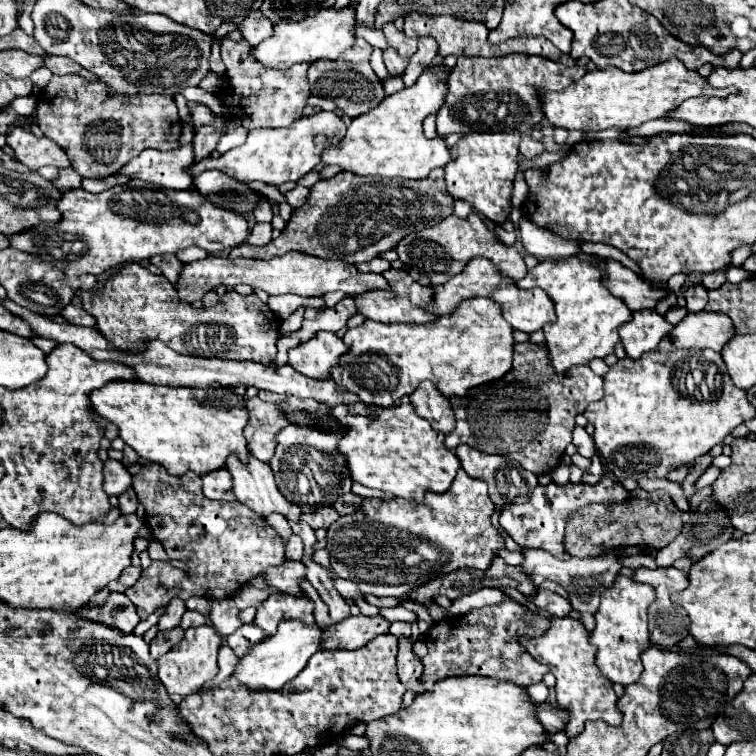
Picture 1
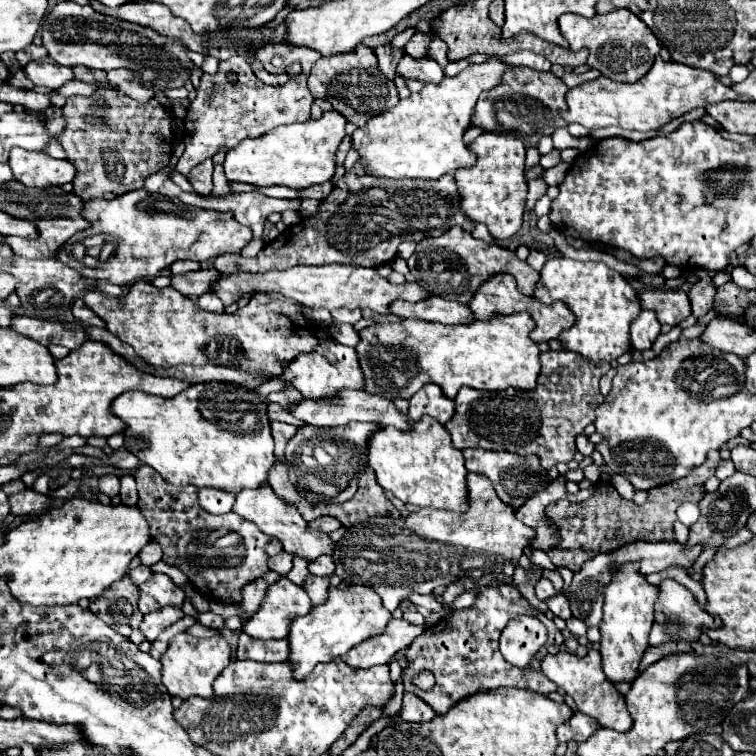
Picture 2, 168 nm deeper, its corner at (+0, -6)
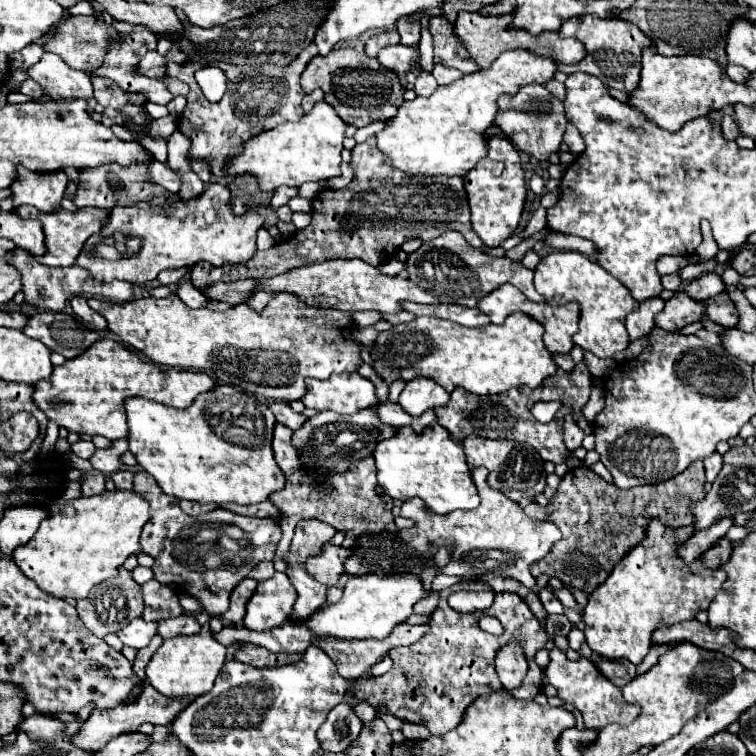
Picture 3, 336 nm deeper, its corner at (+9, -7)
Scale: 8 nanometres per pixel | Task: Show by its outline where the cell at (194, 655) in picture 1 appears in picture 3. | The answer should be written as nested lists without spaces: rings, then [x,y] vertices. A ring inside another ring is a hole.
[[[205,624],[199,634],[175,636],[165,640],[147,664],[147,682],[165,696],[201,696],[213,688],[215,678],[221,672],[221,666],[225,664],[225,656],[227,648],[213,638],[213,632]]]

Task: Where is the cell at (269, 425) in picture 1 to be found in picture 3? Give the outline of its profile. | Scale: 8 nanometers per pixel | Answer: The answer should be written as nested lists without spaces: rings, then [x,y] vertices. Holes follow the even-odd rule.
[[[283,424],[275,426],[273,452],[275,452],[277,464],[285,472],[287,484],[283,490],[269,496],[269,500],[283,512],[281,528],[283,528],[285,536],[293,536],[293,528],[297,526],[297,522],[309,520],[309,518],[323,520],[323,522],[331,524],[335,530],[353,534],[355,538],[361,534],[385,534],[385,532],[397,534],[399,532],[399,528],[395,528],[393,514],[385,508],[385,502],[383,502],[381,494],[377,492],[377,472],[375,472],[373,454],[351,462],[349,468],[339,478],[335,476],[335,482],[329,478],[321,480],[319,476],[309,474],[305,470],[303,462],[299,460],[297,448],[291,444],[291,434],[293,434],[291,428],[287,428]]]

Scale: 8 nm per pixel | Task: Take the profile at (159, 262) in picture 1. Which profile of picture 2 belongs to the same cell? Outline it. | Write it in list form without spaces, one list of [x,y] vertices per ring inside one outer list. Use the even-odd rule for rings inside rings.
[[[200,269],[200,271],[188,271],[184,275],[170,275],[172,287],[176,291],[180,291],[186,297],[200,297],[202,293],[210,291],[210,285],[218,279],[218,271],[216,269]]]

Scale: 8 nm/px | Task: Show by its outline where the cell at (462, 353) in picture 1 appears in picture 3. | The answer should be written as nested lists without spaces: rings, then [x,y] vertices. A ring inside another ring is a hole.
[[[513,312],[507,316],[507,320],[501,326],[489,324],[481,328],[467,328],[449,320],[439,320],[439,318],[415,318],[413,322],[393,326],[389,332],[381,332],[377,338],[377,348],[371,352],[375,360],[375,370],[383,376],[387,384],[391,384],[397,378],[403,378],[405,382],[417,378],[417,376],[427,376],[439,382],[447,392],[453,392],[453,388],[461,386],[467,392],[487,396],[487,394],[503,394],[513,386],[529,386],[537,388],[541,382],[557,372],[557,364],[547,352],[543,344],[543,326],[533,320],[531,316],[523,312]]]

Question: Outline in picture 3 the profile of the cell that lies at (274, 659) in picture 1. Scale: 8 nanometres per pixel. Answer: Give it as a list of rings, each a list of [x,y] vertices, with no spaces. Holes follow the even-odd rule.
[[[363,574],[351,576],[347,580],[343,598],[337,604],[323,604],[315,612],[307,626],[315,636],[335,636],[335,638],[387,638],[395,626],[403,624],[411,614],[413,606],[425,598],[425,588],[415,574]]]

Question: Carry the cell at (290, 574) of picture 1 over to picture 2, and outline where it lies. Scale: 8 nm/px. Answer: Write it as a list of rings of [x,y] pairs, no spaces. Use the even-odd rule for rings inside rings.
[[[270,571],[270,573],[266,573],[266,575],[262,575],[260,579],[248,583],[248,587],[244,587],[244,591],[242,591],[244,595],[242,595],[242,603],[240,603],[240,605],[246,609],[248,617],[256,613],[256,609],[258,609],[258,607],[262,605],[262,601],[264,601],[264,595],[266,595],[268,587],[270,587],[272,583],[276,583],[278,579],[280,579],[280,575],[274,573],[274,571]]]

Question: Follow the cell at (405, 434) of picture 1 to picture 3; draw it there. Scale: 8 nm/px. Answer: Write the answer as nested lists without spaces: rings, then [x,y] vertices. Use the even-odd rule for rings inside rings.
[[[431,424],[421,433],[415,433],[410,426],[398,429],[389,440],[377,444],[375,464],[379,486],[393,500],[421,498],[433,512],[449,514],[453,510],[473,510],[479,506],[479,494],[471,480],[471,468],[463,456],[461,442],[455,444],[441,424]]]

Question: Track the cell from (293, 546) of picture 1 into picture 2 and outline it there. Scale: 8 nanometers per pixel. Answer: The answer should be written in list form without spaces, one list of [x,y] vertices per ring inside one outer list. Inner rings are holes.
[[[282,551],[282,553],[278,553],[278,555],[274,555],[272,559],[270,559],[270,569],[272,571],[276,571],[276,573],[280,573],[280,575],[286,575],[290,569],[292,569],[292,555],[286,555],[286,551]]]

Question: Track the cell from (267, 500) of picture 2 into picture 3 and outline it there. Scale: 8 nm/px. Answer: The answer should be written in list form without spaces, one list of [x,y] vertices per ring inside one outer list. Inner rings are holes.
[[[325,544],[319,556],[307,560],[307,572],[325,586],[337,586],[341,574],[345,574],[345,560],[353,552],[345,550],[343,546]]]

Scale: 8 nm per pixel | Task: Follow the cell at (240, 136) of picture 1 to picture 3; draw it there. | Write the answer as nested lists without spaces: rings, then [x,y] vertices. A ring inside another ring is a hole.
[[[209,183],[199,198],[187,202],[171,202],[165,208],[151,208],[149,204],[113,208],[103,230],[87,240],[83,254],[77,258],[77,264],[87,268],[95,276],[95,280],[127,280],[137,286],[155,280],[157,274],[163,270],[193,268],[197,262],[209,262],[213,266],[243,264],[251,260],[251,256],[255,256],[257,252],[255,238],[263,222],[263,216],[255,212],[245,212],[241,216],[233,214],[229,188],[219,183]],[[115,232],[121,232],[127,238],[137,238],[141,242],[139,252],[123,256],[119,260],[95,260],[95,246]]]

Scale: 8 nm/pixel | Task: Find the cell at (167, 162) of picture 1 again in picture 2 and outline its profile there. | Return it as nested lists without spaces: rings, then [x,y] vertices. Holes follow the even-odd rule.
[[[298,47],[298,49],[302,55],[302,73],[292,77],[286,85],[280,87],[264,85],[254,75],[250,61],[242,55],[234,55],[226,61],[220,61],[216,75],[204,73],[200,81],[200,89],[196,91],[196,97],[190,101],[190,107],[186,109],[188,115],[186,127],[192,127],[192,133],[188,133],[186,137],[186,151],[180,155],[178,163],[172,167],[170,173],[182,173],[184,177],[188,177],[192,167],[202,163],[204,159],[214,157],[214,153],[220,147],[234,149],[242,139],[260,137],[282,123],[308,121],[310,105],[314,97],[306,85],[306,79],[320,55],[308,47]],[[230,73],[236,75],[236,81],[228,79]]]

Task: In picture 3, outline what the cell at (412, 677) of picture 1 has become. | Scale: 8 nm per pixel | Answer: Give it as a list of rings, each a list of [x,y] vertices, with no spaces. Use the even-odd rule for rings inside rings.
[[[403,722],[401,732],[409,740],[427,740],[427,736],[431,736],[429,730],[423,724],[407,724],[407,722]]]

